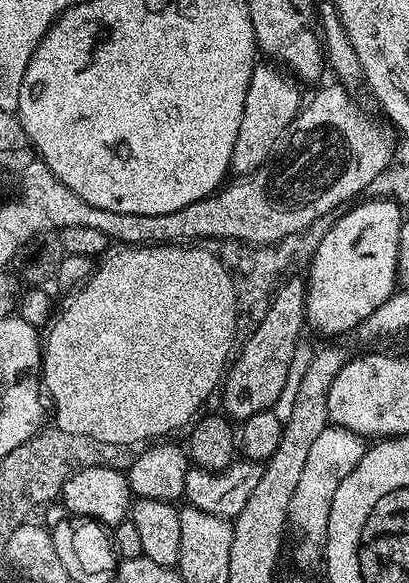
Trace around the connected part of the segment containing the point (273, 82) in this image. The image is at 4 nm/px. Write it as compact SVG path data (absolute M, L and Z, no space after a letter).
M262 64L255 65L254 71L252 72L252 80L248 84L248 96L244 100L244 116L240 116L240 132L236 132L236 144L232 144L232 156L230 157L230 170L238 176L245 176L247 174L253 174L271 154L274 153L277 145L282 140L282 135L286 133L286 129L294 123L294 118L298 115L300 109L300 101L298 102L298 89L299 85L289 76L283 74L282 76L278 70L279 67L274 64L266 64L270 66L262 66Z

